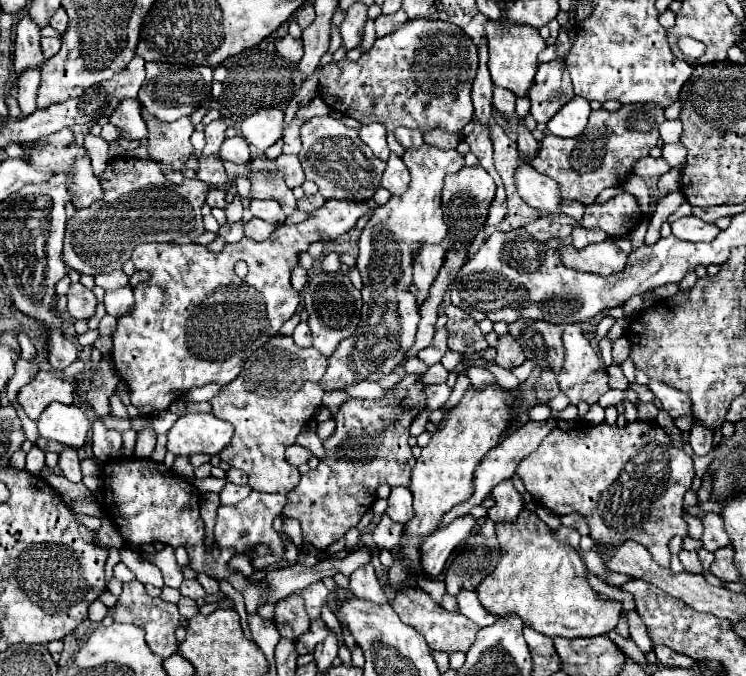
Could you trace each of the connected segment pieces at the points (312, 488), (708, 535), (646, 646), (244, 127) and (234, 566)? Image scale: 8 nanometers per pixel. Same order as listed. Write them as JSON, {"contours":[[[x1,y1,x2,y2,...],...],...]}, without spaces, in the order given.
{"contours":[[[405,375,395,387,387,389,381,399,347,399,339,411,335,413,335,431,325,439,323,449,325,457,319,461,319,467,301,475,299,485,287,495,287,505,283,509,283,517,295,517,301,521,303,539,313,543,317,549,325,549,331,543,339,541,347,529,355,527,361,517,373,507,377,499,379,485,409,485,411,471,415,467,415,457,409,447,409,427,413,419,425,411,425,385,421,383,421,375]],[[707,513,703,517,703,547,707,551,717,551,721,547,727,547,729,545,729,535,725,533,725,525,723,525,723,519,717,515,717,513]],[[623,611,625,615,627,615,627,619,629,619,629,635,631,635,631,639,637,643,637,647,643,651,643,653,649,653,649,651,653,651,653,643,651,643,651,639,649,639,649,635,647,635,647,629,643,627,643,621,637,617,637,613,635,611]],[[263,109,259,113,249,115,241,123,241,135,247,139,249,145,263,153,283,135,283,111]],[[233,557,233,559,229,561,229,568,233,571,241,573,246,578,248,578,253,571,255,571,255,569,251,567,249,557]]]}

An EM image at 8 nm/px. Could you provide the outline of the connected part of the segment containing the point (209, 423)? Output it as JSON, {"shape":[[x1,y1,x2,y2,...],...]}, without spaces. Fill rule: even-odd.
{"shape":[[187,413,167,433,167,451,173,455,217,455,231,441,233,429,211,413]]}

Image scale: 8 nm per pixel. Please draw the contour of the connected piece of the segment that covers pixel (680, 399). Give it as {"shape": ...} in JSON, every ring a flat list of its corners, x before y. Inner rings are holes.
{"shape":[[649,381,649,389,653,391,653,395,661,401,663,409,675,419,675,417,683,417,683,415,691,415,691,399,687,397,687,393,677,391,669,385,665,385,663,381]]}

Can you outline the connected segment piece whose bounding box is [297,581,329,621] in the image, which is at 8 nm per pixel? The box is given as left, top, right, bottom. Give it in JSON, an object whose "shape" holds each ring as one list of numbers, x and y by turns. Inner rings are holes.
{"shape":[[317,581,317,583,311,583,311,585,309,585,307,589,303,589,303,591,297,591,297,595,303,597,309,619,311,619,311,621,321,619,321,607,323,607,323,603,325,603,327,597,329,597,327,587,325,587,321,581]]}

